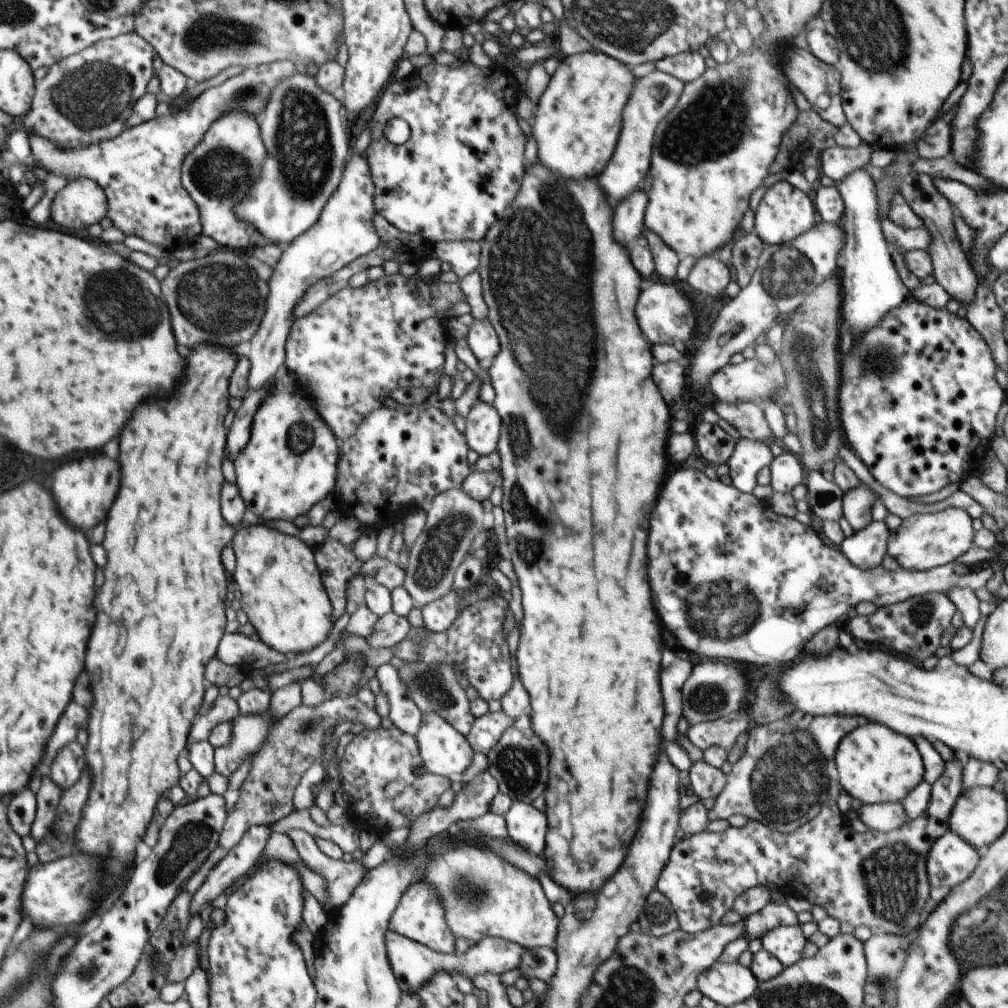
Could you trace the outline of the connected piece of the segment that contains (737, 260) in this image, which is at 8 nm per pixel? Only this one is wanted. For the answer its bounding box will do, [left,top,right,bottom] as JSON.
[730,232,763,288]

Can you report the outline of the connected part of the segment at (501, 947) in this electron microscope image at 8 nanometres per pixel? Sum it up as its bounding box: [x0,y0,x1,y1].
[386,930,525,993]

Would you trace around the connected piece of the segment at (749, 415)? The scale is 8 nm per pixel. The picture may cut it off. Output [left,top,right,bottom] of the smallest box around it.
[712,400,774,442]

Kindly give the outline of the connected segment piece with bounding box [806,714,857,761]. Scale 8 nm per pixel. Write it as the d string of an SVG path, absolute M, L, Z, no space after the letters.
M815 716L811 724L806 728L809 730L810 737L817 745L820 753L828 760L832 761L833 753L839 744L843 734L851 732L857 726L855 716Z

